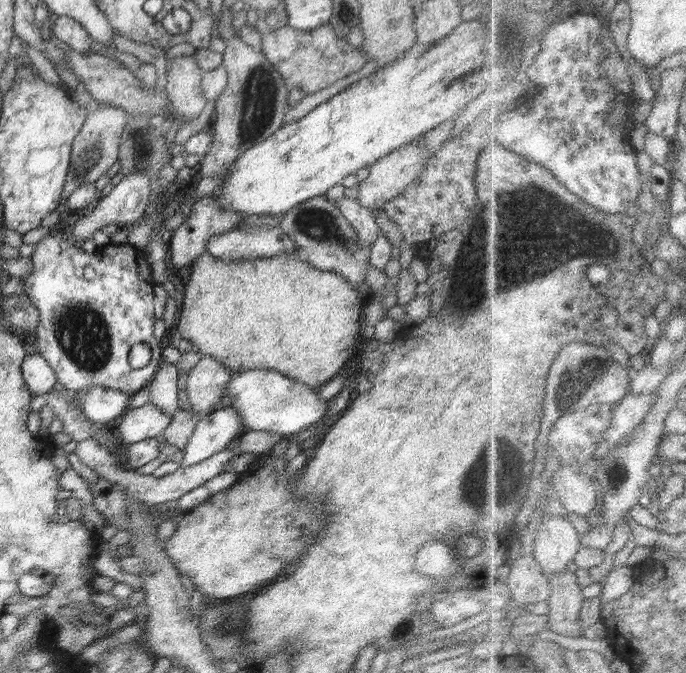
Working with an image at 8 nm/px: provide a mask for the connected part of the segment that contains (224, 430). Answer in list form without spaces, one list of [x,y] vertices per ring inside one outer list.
[[[234,408],[203,413],[190,440],[185,444],[184,457],[180,466],[194,466],[202,460],[208,460],[213,454],[227,448],[228,444],[246,431],[238,412]]]

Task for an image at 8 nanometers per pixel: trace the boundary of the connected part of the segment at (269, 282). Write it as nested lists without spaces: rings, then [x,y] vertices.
[[[296,252],[278,254],[278,256],[270,256],[270,258],[256,258],[243,261],[222,260],[212,256],[210,253],[204,253],[198,256],[192,263],[192,273],[184,288],[182,310],[180,310],[180,318],[178,320],[178,332],[182,339],[192,343],[194,349],[200,351],[203,355],[218,359],[232,373],[250,369],[275,370],[292,380],[310,386],[310,388],[319,389],[322,384],[328,383],[330,378],[336,376],[336,372],[342,368],[344,362],[349,358],[350,350],[352,351],[356,347],[356,342],[358,342],[360,335],[360,322],[358,320],[360,320],[362,312],[364,295],[362,290],[356,291],[339,274],[318,270],[310,263],[302,262]]]

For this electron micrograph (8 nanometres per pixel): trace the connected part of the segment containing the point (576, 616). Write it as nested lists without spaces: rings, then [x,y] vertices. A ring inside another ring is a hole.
[[[562,571],[558,574],[549,574],[554,594],[548,604],[551,612],[551,630],[566,636],[586,636],[588,630],[580,625],[583,607],[587,600],[584,597],[584,588],[580,586],[578,574]]]

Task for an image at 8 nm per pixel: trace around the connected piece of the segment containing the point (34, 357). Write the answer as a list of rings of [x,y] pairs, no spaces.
[[[28,351],[20,366],[24,382],[33,395],[47,395],[57,382],[56,373],[48,361],[36,351]]]

